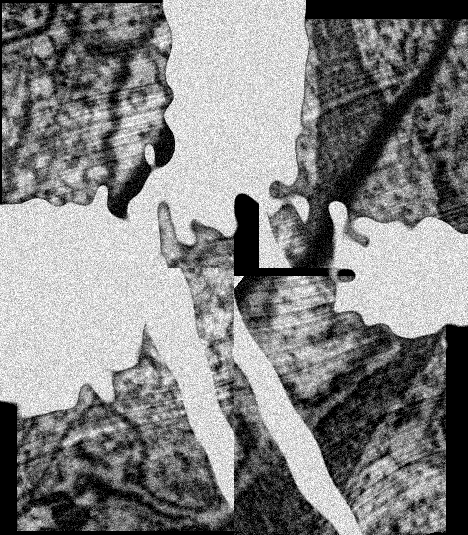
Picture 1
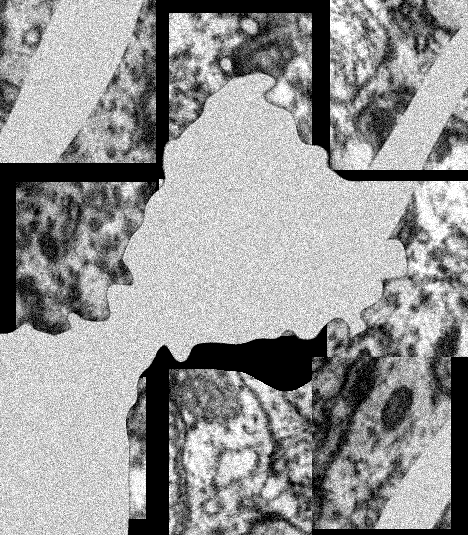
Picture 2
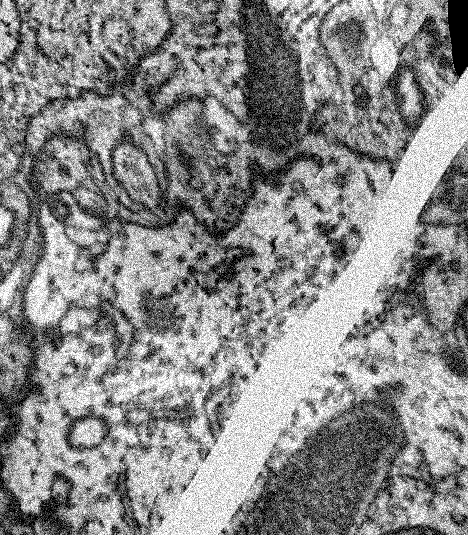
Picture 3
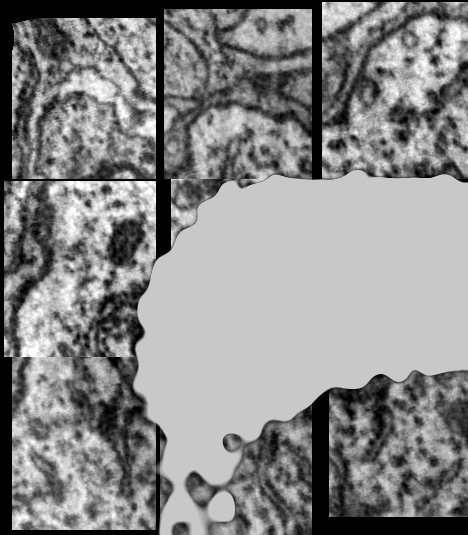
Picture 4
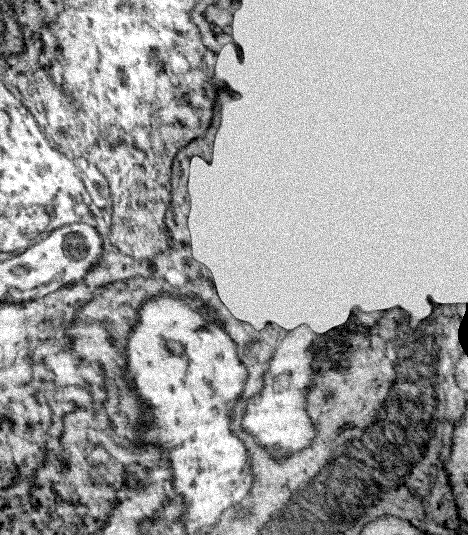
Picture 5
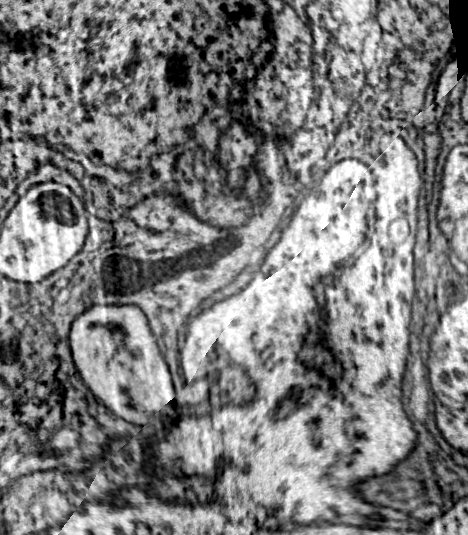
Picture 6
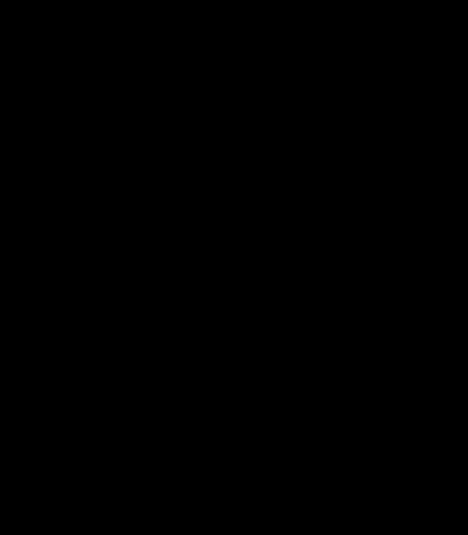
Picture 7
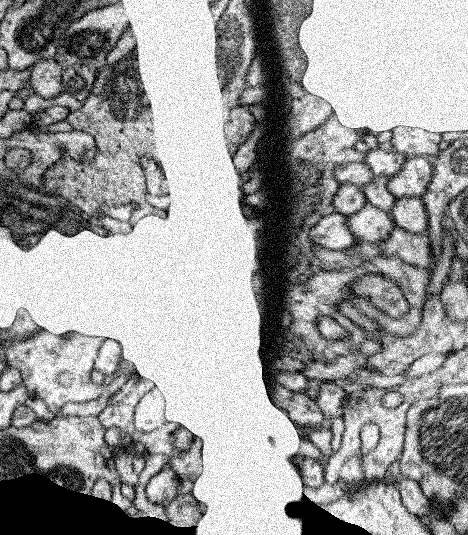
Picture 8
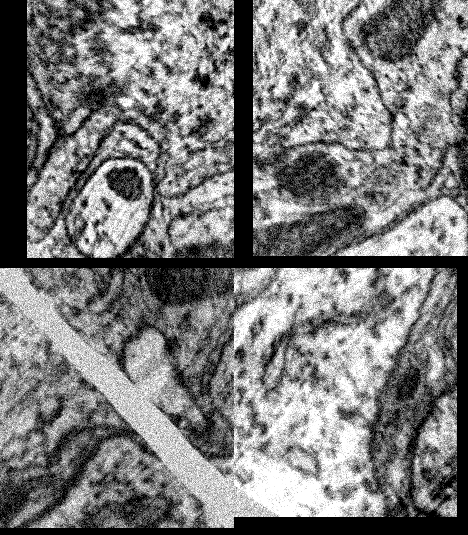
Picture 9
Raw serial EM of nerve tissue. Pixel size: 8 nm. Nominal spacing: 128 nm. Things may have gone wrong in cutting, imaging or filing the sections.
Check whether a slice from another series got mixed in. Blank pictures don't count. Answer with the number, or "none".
8

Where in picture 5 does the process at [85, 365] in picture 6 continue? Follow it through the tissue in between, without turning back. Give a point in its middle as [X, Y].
[195, 394]

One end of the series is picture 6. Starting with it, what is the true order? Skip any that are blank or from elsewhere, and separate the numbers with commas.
6, 9, 5, 1, 3, 2, 4

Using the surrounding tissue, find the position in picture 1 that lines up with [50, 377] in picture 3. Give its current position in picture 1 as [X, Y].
[84, 160]

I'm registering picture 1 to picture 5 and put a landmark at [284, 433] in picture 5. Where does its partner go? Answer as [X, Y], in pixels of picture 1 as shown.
[247, 409]

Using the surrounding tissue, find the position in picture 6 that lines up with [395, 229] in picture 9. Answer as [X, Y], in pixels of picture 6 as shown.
[310, 202]

